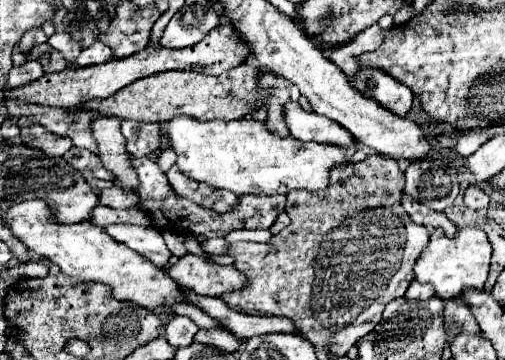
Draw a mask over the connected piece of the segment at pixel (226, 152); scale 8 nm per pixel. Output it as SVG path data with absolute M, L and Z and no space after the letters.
M174 117L168 125L168 137L172 141L172 149L178 153L178 167L192 179L200 183L208 183L216 189L228 189L236 195L288 195L292 189L306 189L310 193L328 189L330 171L346 163L346 149L338 145L320 145L320 143L304 143L294 137L280 137L268 131L266 123L254 119L236 119L236 121L196 121L192 117Z

